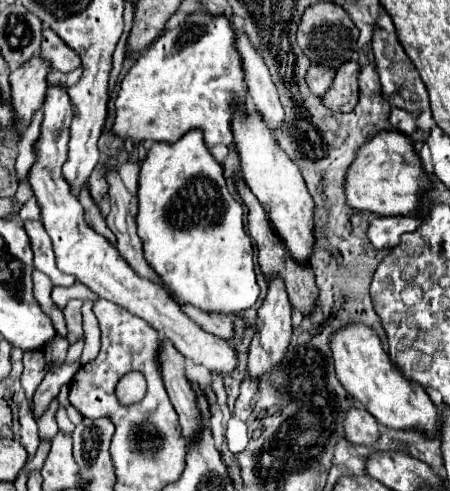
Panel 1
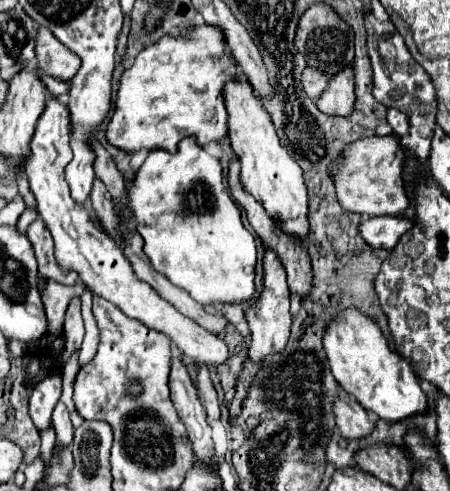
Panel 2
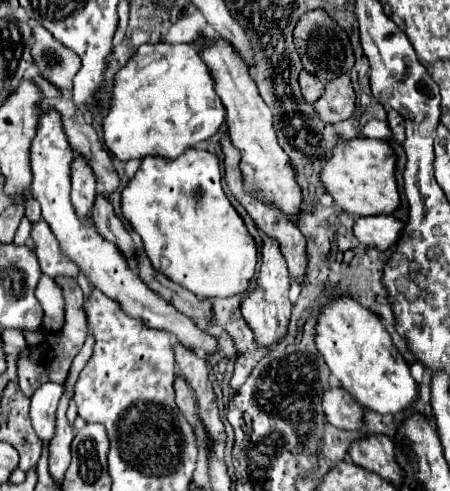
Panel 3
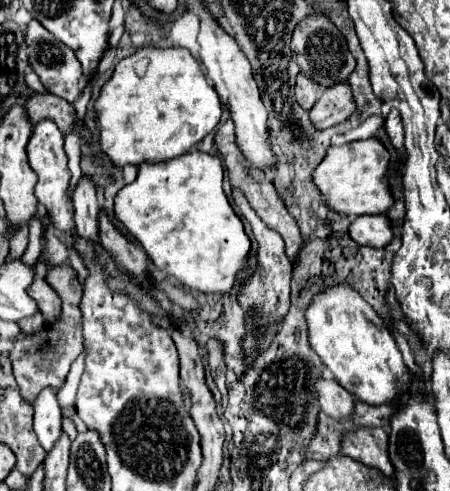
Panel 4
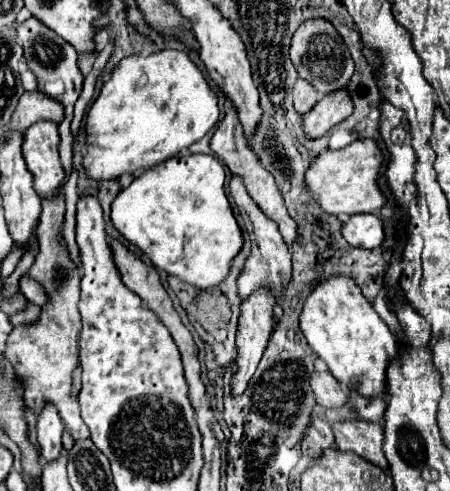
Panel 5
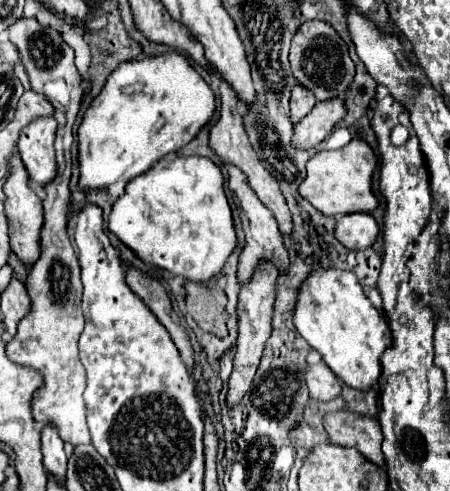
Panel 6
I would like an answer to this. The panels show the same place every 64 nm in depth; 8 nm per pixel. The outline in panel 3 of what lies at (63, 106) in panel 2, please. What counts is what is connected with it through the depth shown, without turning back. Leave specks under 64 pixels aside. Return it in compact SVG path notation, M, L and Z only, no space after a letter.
M46 110L40 116L38 132L36 132L36 138L30 146L30 164L32 164L30 190L32 190L32 196L40 202L42 218L48 222L52 234L56 236L56 240L60 244L60 252L68 260L72 260L80 268L80 272L84 272L84 276L90 280L90 284L94 288L102 290L108 298L116 300L128 316L142 320L150 328L166 330L166 332L174 334L178 338L178 342L192 352L200 352L200 354L204 352L206 356L216 354L220 350L218 340L214 340L214 336L208 334L206 330L198 328L194 324L194 320L180 314L172 304L164 302L162 296L152 292L136 276L136 272L128 266L128 260L124 260L124 254L118 250L118 246L104 240L98 234L92 218L82 220L76 214L76 210L72 208L72 202L70 202L70 162L72 162L72 158L74 158L74 152L72 152L68 138L64 134L60 112Z

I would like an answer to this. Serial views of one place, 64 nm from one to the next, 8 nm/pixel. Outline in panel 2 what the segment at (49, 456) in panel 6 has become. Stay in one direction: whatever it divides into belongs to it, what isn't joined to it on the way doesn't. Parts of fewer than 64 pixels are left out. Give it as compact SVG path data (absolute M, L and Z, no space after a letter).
M52 374L34 386L30 394L30 416L38 430L48 428L60 392L62 392L62 374Z

